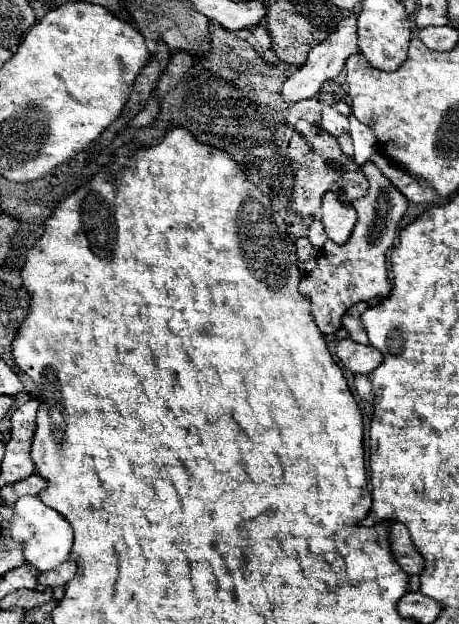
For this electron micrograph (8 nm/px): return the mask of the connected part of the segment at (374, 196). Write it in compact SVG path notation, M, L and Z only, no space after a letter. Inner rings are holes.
M372 161L362 163L360 171L364 171L366 179L370 181L370 189L366 197L352 203L358 213L358 221L350 239L344 245L336 245L328 239L320 251L316 267L300 281L300 291L310 299L314 323L322 333L334 333L338 327L342 327L342 315L352 305L370 301L374 297L386 297L390 293L386 255L398 239L400 221L410 201L404 199L404 195L396 191L392 183L388 183L384 173L380 173Z

